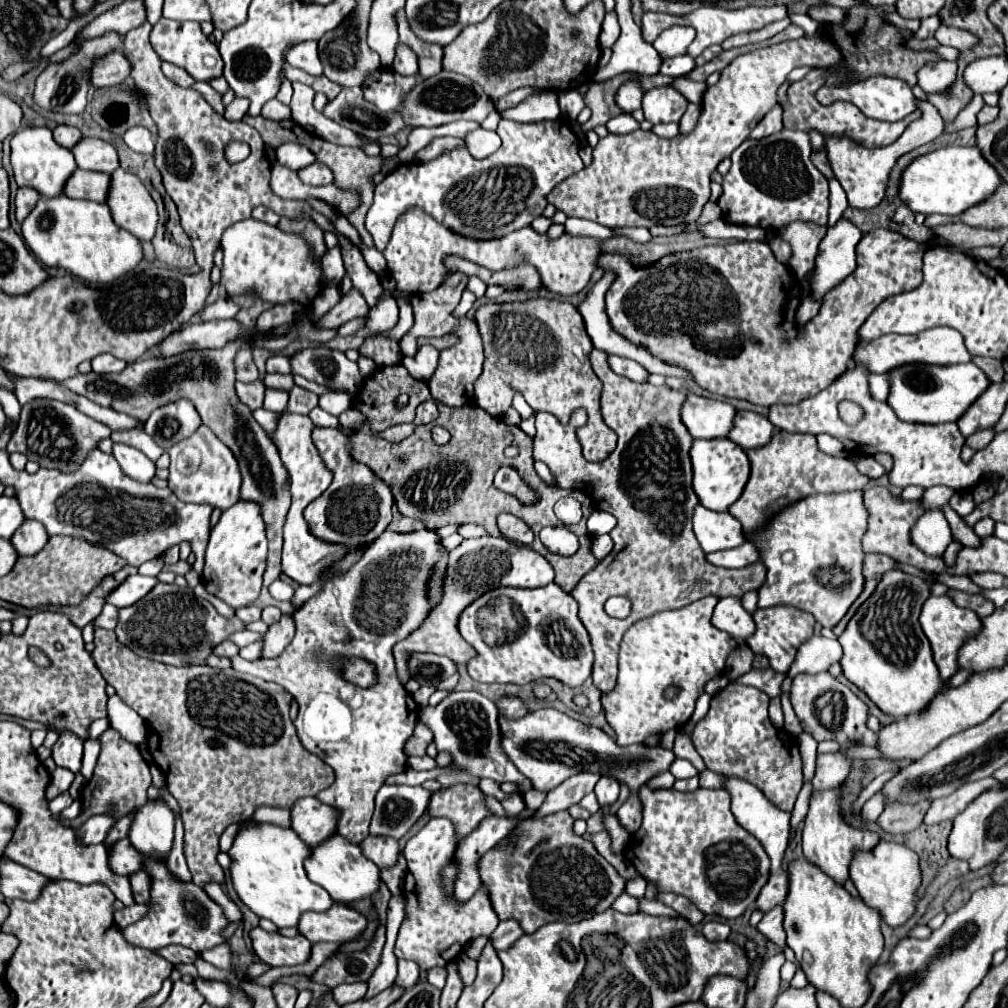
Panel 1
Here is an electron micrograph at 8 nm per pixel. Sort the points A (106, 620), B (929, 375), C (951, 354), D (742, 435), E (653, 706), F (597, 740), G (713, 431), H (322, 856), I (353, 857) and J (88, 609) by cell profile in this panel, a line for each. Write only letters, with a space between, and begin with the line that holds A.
A
B
C
D
E
F
G
H I
J

